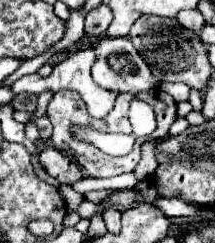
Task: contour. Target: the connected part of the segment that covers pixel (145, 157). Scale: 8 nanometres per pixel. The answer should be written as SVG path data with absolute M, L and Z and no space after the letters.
M148 140L142 144L142 160L134 170L134 174L138 178L152 178L158 168L158 158L154 154L154 142L158 142L158 140Z

